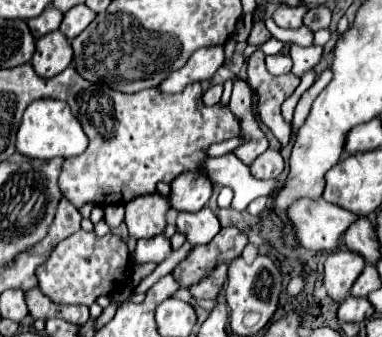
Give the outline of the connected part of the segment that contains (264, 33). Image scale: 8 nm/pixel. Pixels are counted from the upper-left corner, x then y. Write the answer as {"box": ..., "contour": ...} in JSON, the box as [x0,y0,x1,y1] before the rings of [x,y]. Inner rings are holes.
{"box":[249,20,271,46],"contour":[[[255,20],[255,22],[253,22],[253,30],[251,30],[251,34],[249,34],[249,44],[259,46],[259,44],[263,44],[263,42],[269,40],[269,38],[271,38],[271,34],[269,34],[269,30],[265,28],[265,22],[263,22],[263,20]]]}

